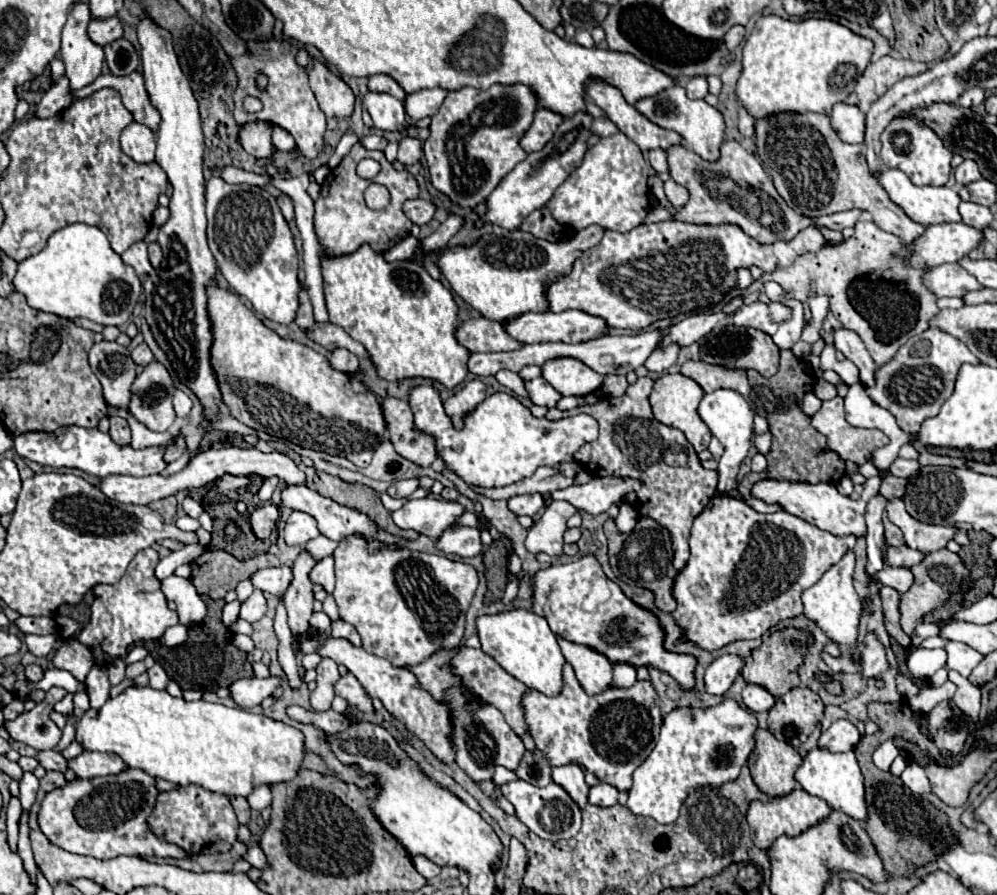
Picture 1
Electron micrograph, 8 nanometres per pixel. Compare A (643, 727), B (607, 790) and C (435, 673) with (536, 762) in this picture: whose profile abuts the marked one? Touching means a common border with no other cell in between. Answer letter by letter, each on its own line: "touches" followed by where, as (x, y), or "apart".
A: touches (545, 756)
B: apart
C: touches (520, 760)

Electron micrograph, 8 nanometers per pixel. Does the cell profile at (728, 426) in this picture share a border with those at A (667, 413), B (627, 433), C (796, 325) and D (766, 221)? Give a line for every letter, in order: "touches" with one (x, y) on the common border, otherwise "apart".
A: touches (700, 416)
B: touches (717, 480)
C: apart
D: apart

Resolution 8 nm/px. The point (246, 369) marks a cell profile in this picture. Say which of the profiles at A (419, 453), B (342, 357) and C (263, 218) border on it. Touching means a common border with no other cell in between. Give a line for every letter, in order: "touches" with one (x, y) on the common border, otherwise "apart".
A: touches (383, 416)
B: touches (338, 370)
C: touches (246, 303)

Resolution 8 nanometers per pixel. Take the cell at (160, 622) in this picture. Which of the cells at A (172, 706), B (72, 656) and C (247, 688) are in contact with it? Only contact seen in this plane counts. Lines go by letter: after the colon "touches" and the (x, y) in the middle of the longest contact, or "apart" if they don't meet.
A: apart
B: touches (84, 644)
C: apart

